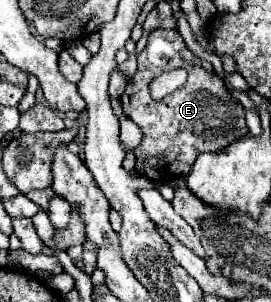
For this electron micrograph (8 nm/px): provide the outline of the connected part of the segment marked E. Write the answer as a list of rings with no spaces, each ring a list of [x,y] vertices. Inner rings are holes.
[[[151,31],[145,49],[137,53],[139,69],[129,79],[127,89],[121,95],[125,115],[143,131],[143,139],[133,151],[137,157],[135,171],[155,183],[167,183],[181,173],[189,173],[199,153],[225,149],[229,143],[247,135],[243,105],[229,95],[221,77],[209,73],[201,65],[185,61],[181,57],[181,49],[185,49],[185,41],[179,31]],[[179,67],[185,67],[189,73],[185,85],[161,101],[149,99],[149,81],[163,71]]]

